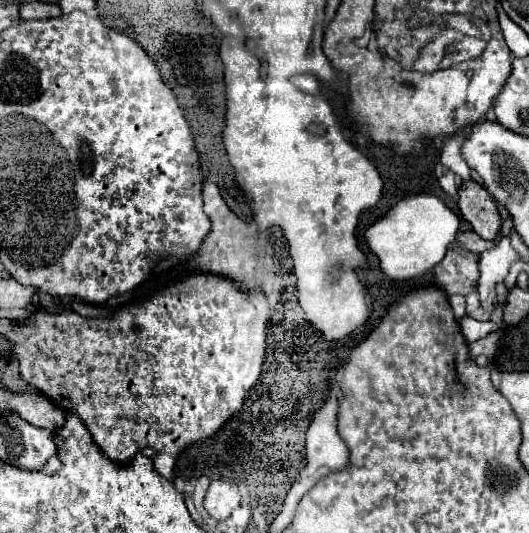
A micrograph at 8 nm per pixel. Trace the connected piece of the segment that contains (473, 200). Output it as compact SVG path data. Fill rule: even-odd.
M468 180L460 184L458 196L458 208L462 216L472 224L472 230L484 240L496 240L500 236L502 216L488 190Z

